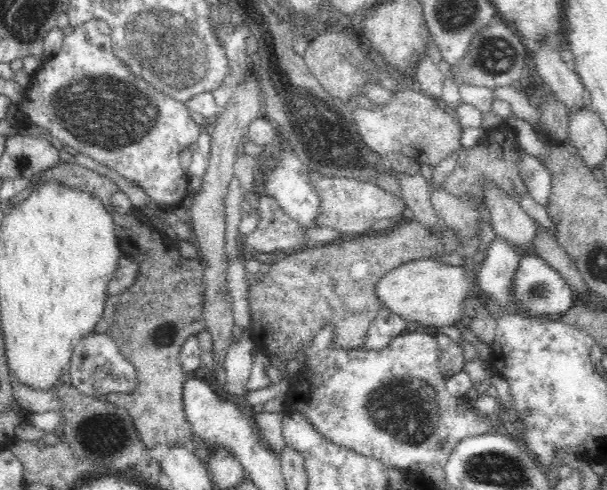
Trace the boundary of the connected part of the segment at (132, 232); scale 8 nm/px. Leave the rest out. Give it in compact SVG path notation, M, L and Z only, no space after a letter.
M60 161L36 175L28 192L44 180L78 187L87 191L87 194L97 196L113 216L115 226L120 231L117 240L123 247L122 253L133 257L139 267L134 285L114 298L114 324L106 333L115 340L124 359L137 369L137 387L133 393L107 394L106 400L129 412L138 438L147 448L170 448L172 445L183 443L190 445L194 433L186 418L182 400L182 389L187 374L178 359L184 342L190 336L197 336L206 329L202 314L204 263L195 255L184 257L179 252L179 246L163 232L148 230L148 227L138 219L137 208L131 208L125 215L116 213L111 205L111 198L120 189L109 176L81 164Z

